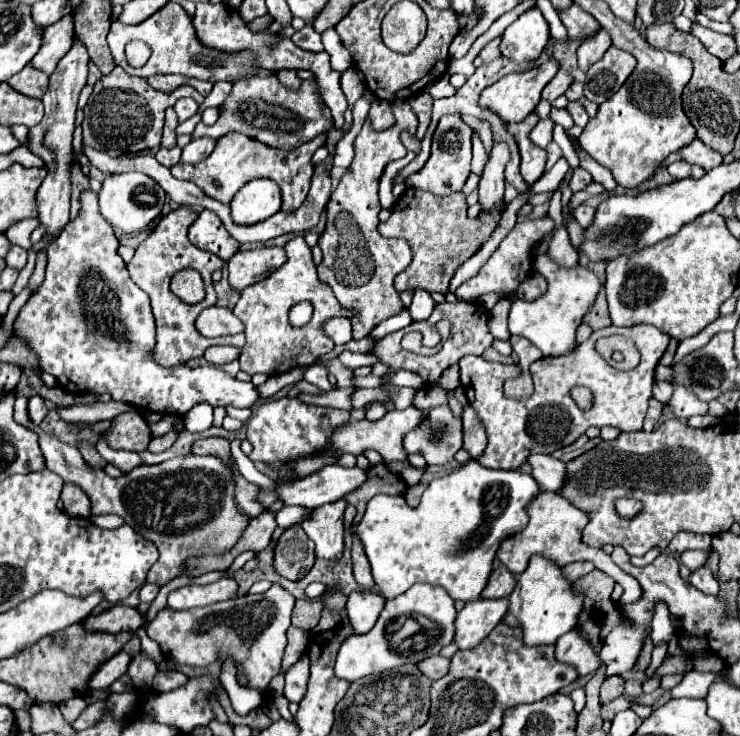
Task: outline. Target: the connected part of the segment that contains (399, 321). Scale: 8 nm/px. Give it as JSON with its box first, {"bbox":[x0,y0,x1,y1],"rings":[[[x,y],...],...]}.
{"bbox":[371,309,411,339],"rings":[[[403,309],[399,315],[395,315],[395,317],[389,317],[389,319],[381,321],[381,323],[379,323],[379,325],[373,329],[371,339],[383,339],[385,335],[389,335],[389,333],[393,333],[393,331],[397,331],[397,329],[407,327],[409,323],[411,323],[409,311],[407,311],[407,309]]]}

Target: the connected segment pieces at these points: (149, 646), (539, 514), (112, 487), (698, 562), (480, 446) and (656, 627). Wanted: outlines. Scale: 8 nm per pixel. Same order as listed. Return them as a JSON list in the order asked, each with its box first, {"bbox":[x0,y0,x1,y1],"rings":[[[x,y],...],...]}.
[{"bbox":[137,629,161,663],"rings":[[[139,629],[137,633],[139,633],[139,637],[141,637],[141,649],[143,649],[149,657],[153,657],[153,659],[159,663],[159,661],[161,661],[161,649],[159,649],[159,645],[153,643],[153,641],[147,637],[145,629]]]},{"bbox":[497,491,641,603],"rings":[[[545,491],[545,493],[541,493],[529,505],[529,525],[521,533],[507,537],[501,543],[501,547],[497,551],[497,557],[499,557],[499,561],[503,565],[509,567],[511,573],[517,573],[517,575],[521,575],[527,569],[527,563],[529,563],[531,555],[535,555],[535,553],[545,553],[545,557],[557,561],[557,565],[569,565],[573,561],[593,561],[599,571],[603,571],[609,577],[613,577],[625,589],[625,593],[621,597],[621,603],[633,603],[633,601],[637,601],[641,597],[639,583],[633,577],[625,575],[611,561],[611,557],[603,549],[593,549],[593,547],[589,547],[589,545],[585,545],[581,541],[581,533],[583,533],[583,529],[585,529],[587,523],[589,523],[589,515],[583,513],[581,509],[577,509],[569,499],[565,499],[559,493]]]},{"bbox":[14,395,249,585],"rings":[[[21,395],[15,399],[14,419],[19,425],[39,435],[39,445],[47,461],[47,469],[61,475],[63,481],[79,485],[91,499],[93,515],[115,513],[123,517],[123,521],[137,533],[141,533],[141,537],[157,545],[159,561],[151,567],[147,583],[165,585],[167,581],[183,575],[183,565],[189,557],[225,553],[245,531],[249,517],[241,515],[235,507],[231,483],[233,473],[221,459],[211,455],[173,457],[159,465],[135,467],[131,473],[111,479],[103,469],[89,467],[75,447],[47,435],[39,426],[33,425],[27,413],[27,403],[29,397]]]},{"bbox":[681,551,707,571],"rings":[[[685,551],[685,553],[681,553],[681,563],[687,565],[691,571],[705,565],[705,561],[707,561],[705,551]]]},{"bbox":[463,405,487,459],"rings":[[[471,405],[463,407],[463,449],[475,459],[487,447],[487,433]]]},{"bbox":[651,603,673,645],"rings":[[[657,603],[657,609],[655,609],[655,617],[653,617],[653,633],[651,633],[651,641],[653,645],[661,645],[661,643],[669,643],[673,635],[673,627],[671,627],[671,621],[669,621],[669,611]]]}]

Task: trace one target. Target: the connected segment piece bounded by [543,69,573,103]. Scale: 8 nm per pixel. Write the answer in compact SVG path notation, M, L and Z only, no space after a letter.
M559 69L557 75L545 85L543 89L543 99L547 99L549 103L553 103L559 95L563 95L567 91L567 87L573 83L573 77L565 71L565 69Z

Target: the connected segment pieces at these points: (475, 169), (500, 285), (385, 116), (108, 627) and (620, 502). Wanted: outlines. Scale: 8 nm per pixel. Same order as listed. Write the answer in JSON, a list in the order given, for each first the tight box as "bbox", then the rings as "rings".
[{"bbox":[471,130,487,175],"rings":[[[473,130],[471,173],[481,175],[481,169],[483,169],[485,159],[487,159],[487,153],[485,153],[485,149],[483,149],[483,144],[481,139],[479,139],[479,133],[477,133],[476,130]]]},{"bbox":[455,217,553,301],"rings":[[[541,217],[535,221],[523,219],[517,221],[517,225],[509,231],[509,235],[499,243],[499,247],[493,251],[493,255],[487,259],[487,263],[479,269],[479,273],[471,279],[467,279],[465,283],[461,283],[455,289],[455,297],[457,301],[477,301],[481,295],[491,293],[491,291],[513,291],[523,277],[529,275],[531,271],[531,259],[533,259],[533,247],[535,243],[553,229],[553,221],[551,217]]]},{"bbox":[369,99,395,131],"rings":[[[379,99],[373,101],[371,111],[369,111],[369,119],[371,119],[371,125],[373,125],[375,131],[384,131],[395,125],[391,105],[387,101],[379,101]]]},{"bbox":[85,605,147,633],"rings":[[[113,605],[101,615],[87,617],[85,625],[89,625],[89,629],[101,629],[105,633],[119,633],[119,631],[137,631],[139,627],[147,625],[147,619],[133,607]]]},{"bbox":[615,497,641,519],"rings":[[[621,497],[615,501],[615,511],[621,519],[633,519],[637,517],[637,513],[641,511],[641,503],[635,501],[635,499],[627,499],[627,497]]]}]

